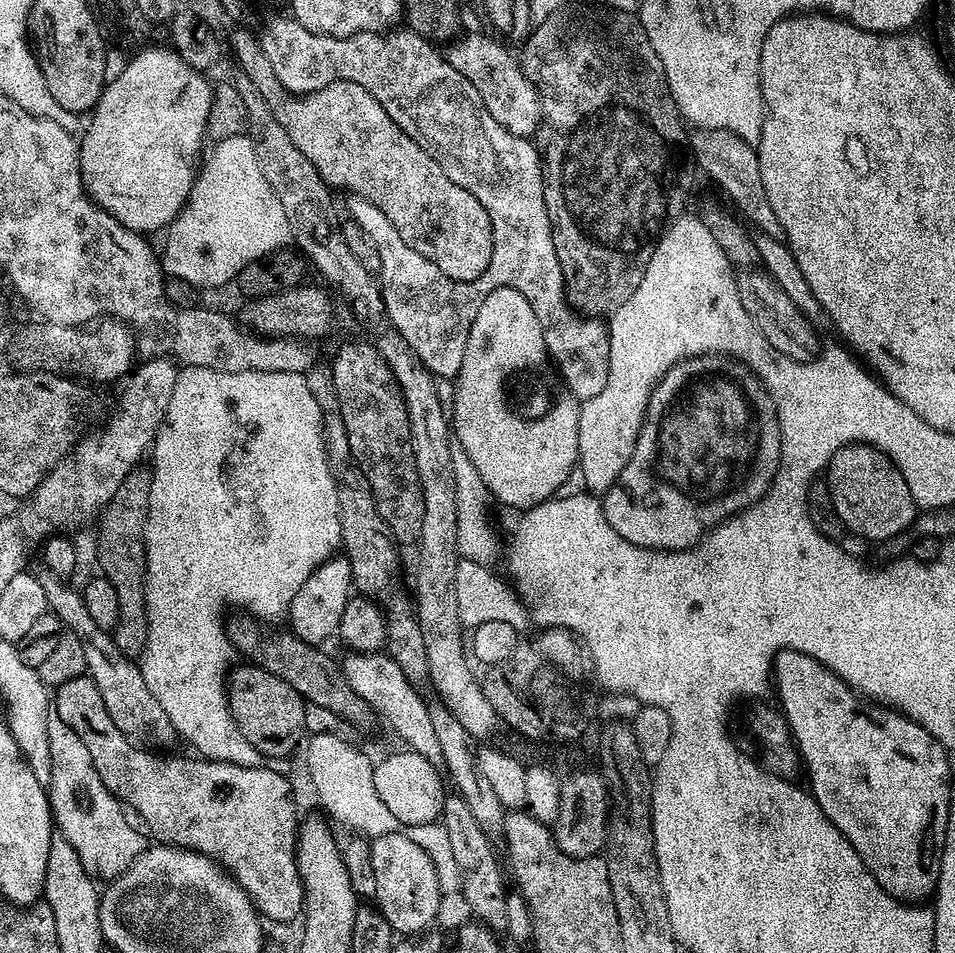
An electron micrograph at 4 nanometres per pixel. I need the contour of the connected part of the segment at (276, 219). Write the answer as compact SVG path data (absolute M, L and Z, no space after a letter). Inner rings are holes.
M245 134L217 140L211 148L203 157L184 209L166 229L172 236L168 236L167 259L162 263L163 269L171 269L172 272L180 273L180 276L187 276L188 282L199 290L220 288L231 280L233 283L250 262L279 249L283 240L292 240L292 231L286 222L286 210L282 210L282 202L278 202L270 182L266 182L258 166L258 154L252 144L252 137Z

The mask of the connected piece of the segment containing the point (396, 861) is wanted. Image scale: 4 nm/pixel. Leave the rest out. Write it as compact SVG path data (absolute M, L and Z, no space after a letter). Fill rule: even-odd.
M403 831L382 834L371 841L374 862L374 897L378 909L396 934L420 934L436 924L442 891L430 854Z

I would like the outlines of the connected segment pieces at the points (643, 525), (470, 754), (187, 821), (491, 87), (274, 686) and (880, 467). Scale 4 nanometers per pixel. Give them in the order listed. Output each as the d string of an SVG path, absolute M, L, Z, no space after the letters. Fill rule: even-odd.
M715 354L689 356L687 360L680 360L653 386L652 393L648 396L644 421L630 460L626 462L620 477L603 493L602 503L609 526L619 536L626 538L626 542L634 542L643 548L683 552L696 547L696 543L712 531L716 525L721 524L729 516L744 511L745 508L761 500L768 493L768 487L772 485L772 479L776 477L776 472L780 469L780 437L780 423L774 402L770 398L766 386L760 381L760 377L743 360L736 360L733 356L717 356Z
M440 704L430 707L430 722L434 722L434 730L438 733L438 744L442 746L440 756L442 764L446 772L446 767L448 767L447 775L450 780L450 775L452 775L452 780L456 783L455 791L466 802L466 806L470 806L470 811L474 813L478 826L482 826L482 830L486 830L488 836L499 837L504 826L506 807L494 792L493 784L483 773L484 764L479 754L476 753L477 737L472 736L470 730L462 726L462 722L458 722L458 718L449 708Z
M79 678L66 681L57 687L54 692L54 706L58 710L58 714L62 718L62 722L66 722L66 726L70 726L74 730L74 734L78 734L78 738L82 738L82 742L86 742L86 750L90 750L90 758L92 764L96 768L98 778L106 786L106 790L111 792L121 805L133 808L138 815L144 819L143 827L149 833L153 832L157 837L157 841L165 844L171 844L177 848L191 848L193 852L201 852L203 856L209 856L211 860L215 860L228 875L232 876L242 890L246 890L246 894L255 904L257 912L261 917L272 920L292 920L301 915L304 911L304 883L300 881L298 866L296 865L296 837L298 835L298 819L296 820L296 800L292 797L292 784L280 772L275 772L271 766L262 768L247 768L246 766L234 766L230 762L222 762L221 760L209 760L207 758L197 758L192 756L168 756L172 754L161 754L156 750L149 750L144 746L137 746L128 737L122 734L122 730L118 730L118 726L114 726L114 718L110 718L110 714L106 710L106 702L102 702L102 694L98 694L98 686L94 686L94 682L87 678Z
M472 32L469 36L461 35L447 45L446 59L450 66L454 66L454 70L458 70L458 74L470 81L474 90L478 90L494 122L498 122L515 136L535 137L536 128L540 125L540 93L528 81L521 61L517 57L515 60L503 48L505 45L499 39L496 40L491 40L480 32Z
M251 662L235 668L231 669L227 681L228 705L242 738L246 738L246 742L250 742L250 746L257 748L265 758L290 755L304 732L304 719L309 712L304 697L281 676L275 676Z
M848 444L838 449L826 469L828 476L828 496L832 499L832 508L836 516L856 536L865 536L868 540L892 540L899 532L904 532L916 520L918 509L916 499L906 486L906 478L896 468L886 454L870 444Z

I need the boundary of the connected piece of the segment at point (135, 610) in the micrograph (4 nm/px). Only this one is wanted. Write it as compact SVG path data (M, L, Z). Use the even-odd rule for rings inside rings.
M133 474L125 478L122 486L114 490L114 498L110 498L108 507L103 509L99 517L100 533L96 536L99 571L118 593L118 622L112 632L112 641L118 646L118 650L129 658L139 657L148 641L148 611L144 593L144 579L148 567L144 549L144 527L148 517L151 485L152 477L148 474Z

